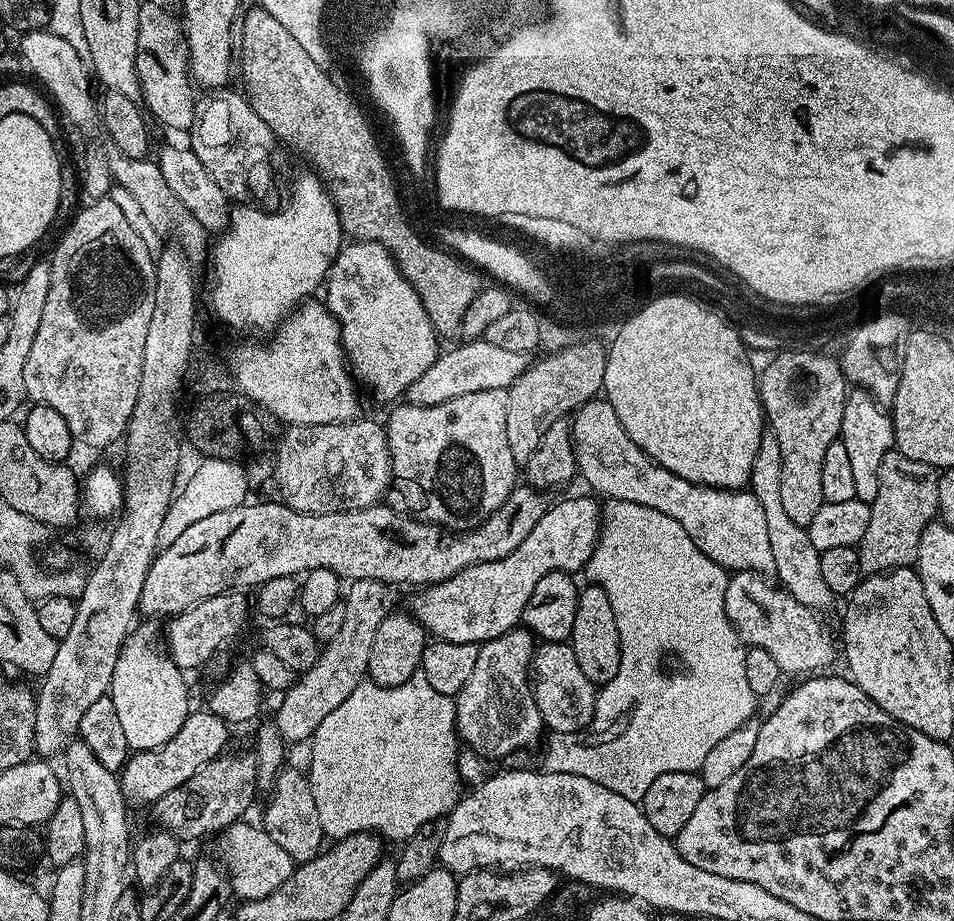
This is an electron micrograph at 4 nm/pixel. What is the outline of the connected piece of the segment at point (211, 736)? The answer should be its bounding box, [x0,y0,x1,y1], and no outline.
[118,710,229,806]

